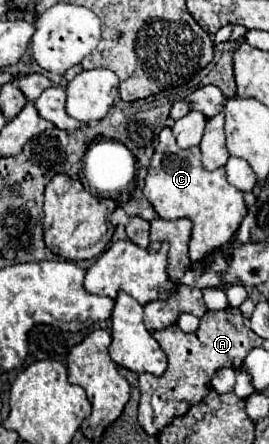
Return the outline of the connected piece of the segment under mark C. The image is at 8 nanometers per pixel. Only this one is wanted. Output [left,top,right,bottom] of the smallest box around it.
[143,127,247,263]

